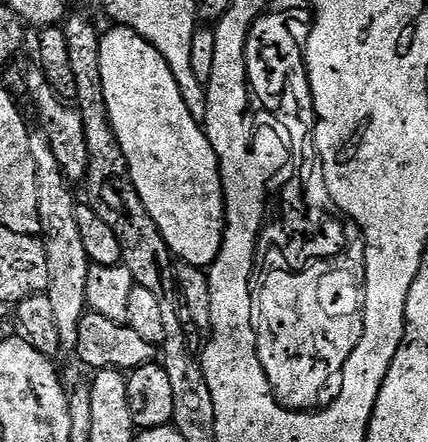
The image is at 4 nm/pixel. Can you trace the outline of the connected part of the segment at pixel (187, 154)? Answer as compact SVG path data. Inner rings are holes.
M116 25L111 29L113 31L107 32L105 30L100 36L102 93L106 97L106 109L114 133L118 137L118 145L122 145L122 153L126 153L126 161L130 169L130 177L134 181L134 189L138 189L138 197L142 197L142 205L146 205L146 213L150 213L150 217L154 217L154 225L158 225L158 233L162 233L162 237L169 249L172 250L173 256L180 263L189 263L195 267L207 269L218 257L224 240L224 186L220 176L220 162L210 145L208 134L204 132L201 120L195 119L190 113L190 109L186 109L186 101L182 101L182 89L178 89L178 81L174 81L174 73L170 73L170 65L166 65L162 53L158 53L158 49L154 49L154 45L150 45L150 41L146 41L136 31L131 31L128 27Z

